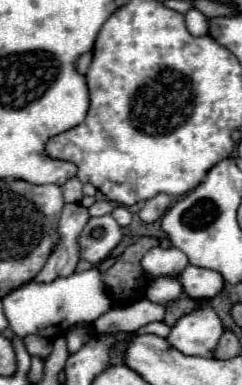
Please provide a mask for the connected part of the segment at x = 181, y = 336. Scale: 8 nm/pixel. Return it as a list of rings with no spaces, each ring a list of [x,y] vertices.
[[[202,307],[180,317],[166,341],[178,351],[194,351],[194,355],[212,359],[222,333],[224,329],[214,309]]]

